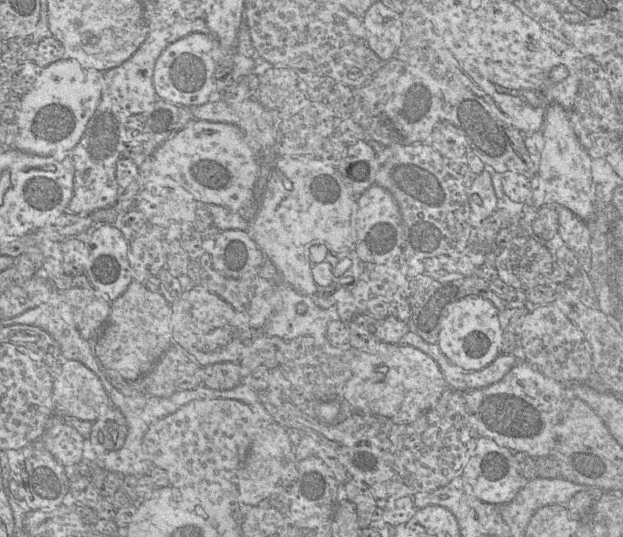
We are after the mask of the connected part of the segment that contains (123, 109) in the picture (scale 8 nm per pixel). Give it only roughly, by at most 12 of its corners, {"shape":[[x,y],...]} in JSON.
{"shape":[[204,18],[149,30],[104,72],[99,104],[71,152],[67,211],[115,203],[126,122],[157,100],[155,63]]}

